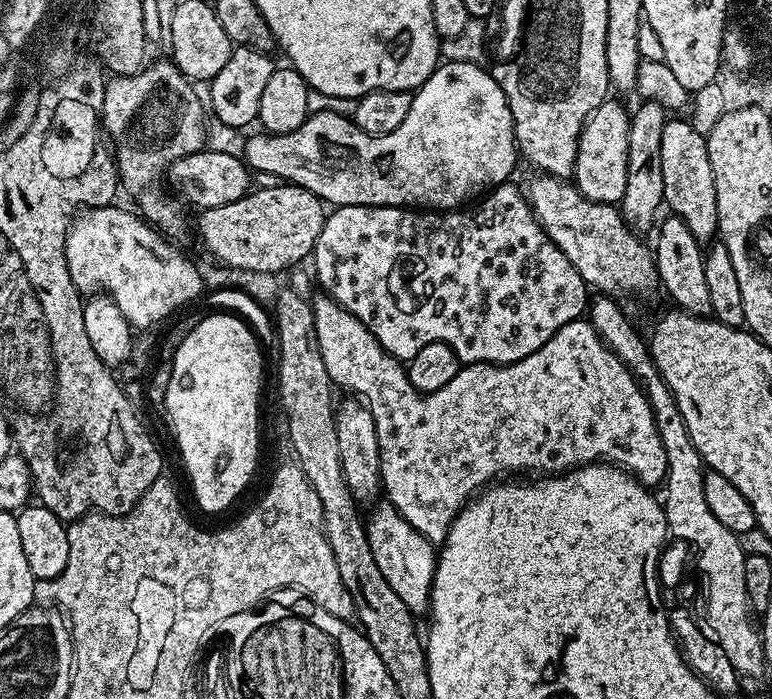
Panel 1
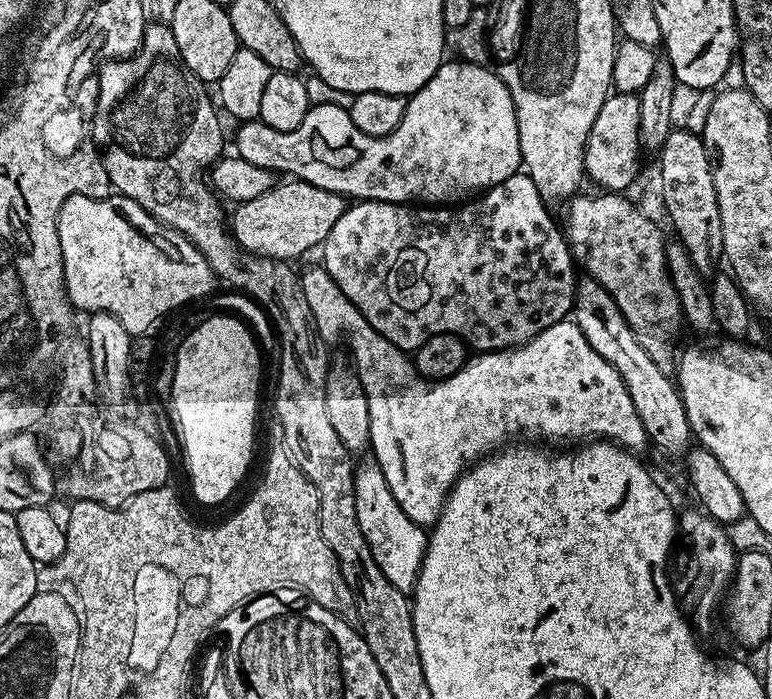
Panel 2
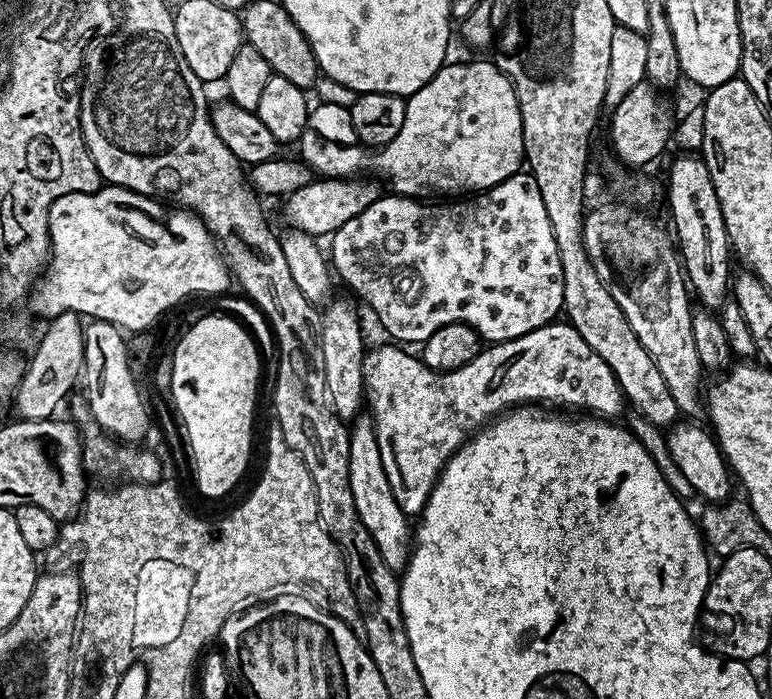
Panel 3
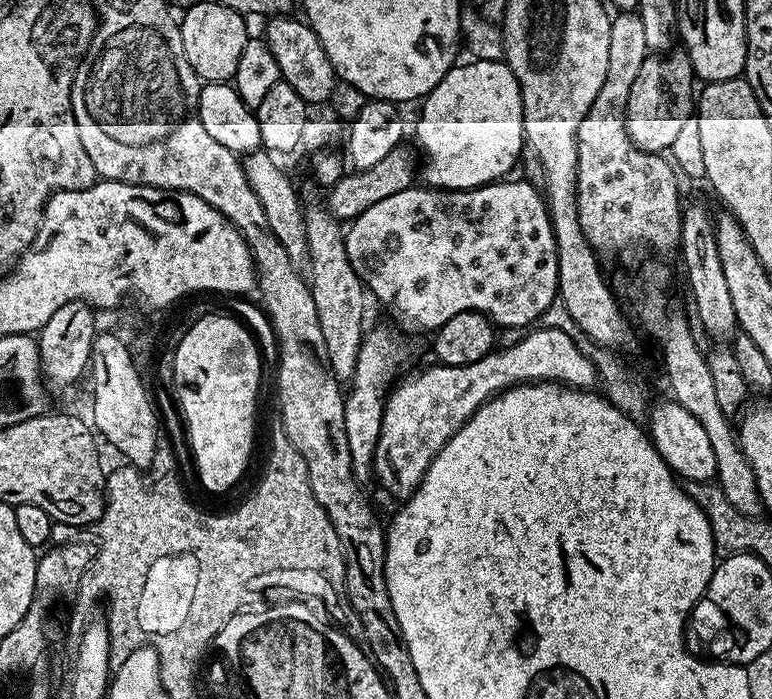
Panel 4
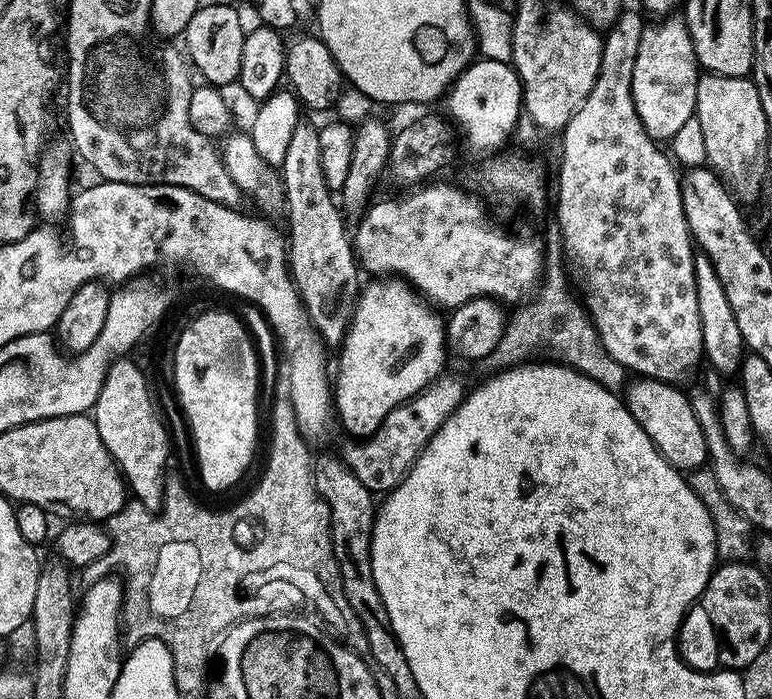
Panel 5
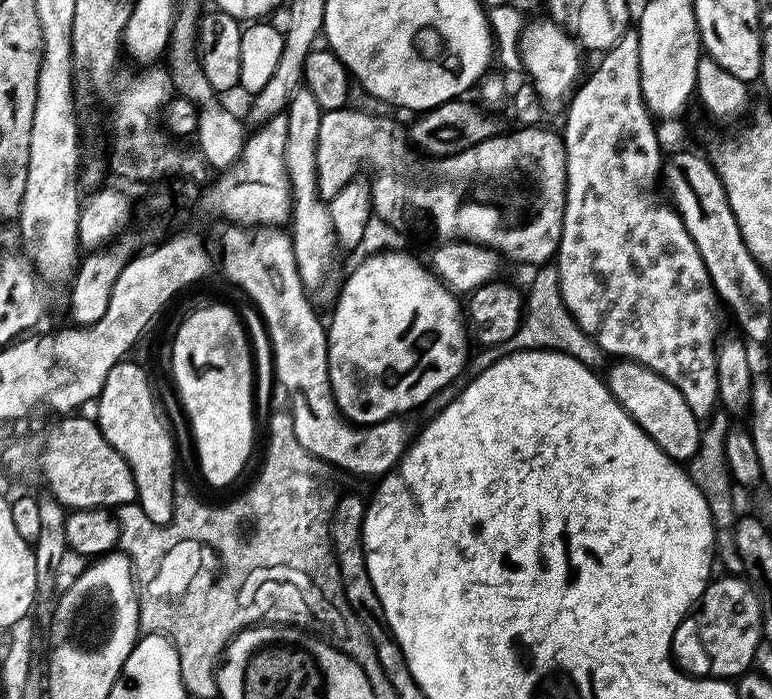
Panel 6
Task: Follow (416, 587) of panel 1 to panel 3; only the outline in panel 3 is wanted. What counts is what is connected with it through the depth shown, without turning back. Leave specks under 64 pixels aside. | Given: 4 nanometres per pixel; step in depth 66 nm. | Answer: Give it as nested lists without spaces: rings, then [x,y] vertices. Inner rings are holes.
[[[361,414],[351,421],[348,441],[350,494],[354,494],[354,510],[358,510],[358,518],[362,518],[362,524],[366,526],[366,530],[370,530],[370,538],[374,538],[374,546],[378,546],[382,554],[382,562],[386,562],[386,566],[390,569],[403,569],[408,563],[410,551],[410,520],[398,506],[394,490],[390,490],[390,478],[386,478],[386,470],[382,466],[376,425],[373,424],[371,415]]]

